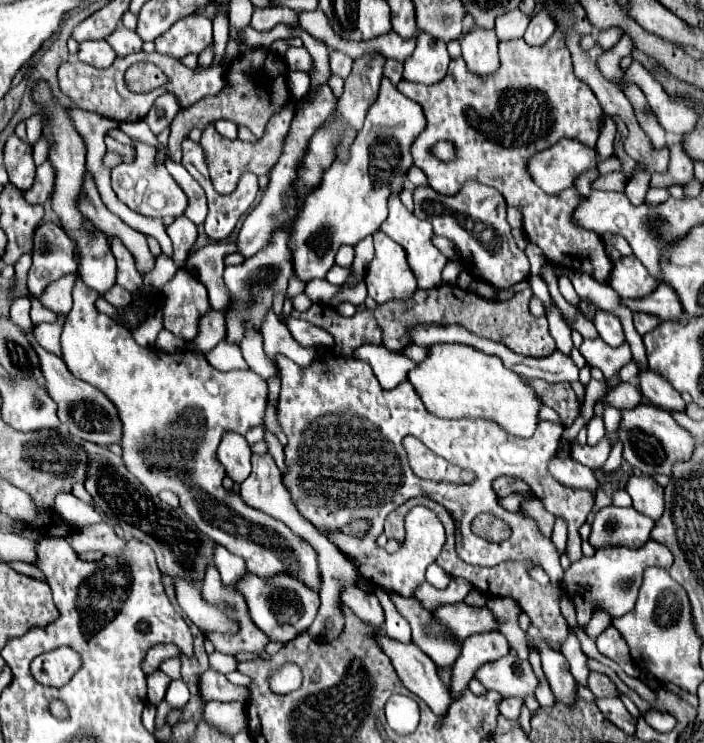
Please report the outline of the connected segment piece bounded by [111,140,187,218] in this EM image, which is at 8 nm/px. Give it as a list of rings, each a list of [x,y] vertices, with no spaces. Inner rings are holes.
[[[137,140],[137,160],[133,164],[119,164],[111,170],[111,186],[113,192],[117,194],[117,198],[127,204],[131,210],[145,214],[145,216],[153,216],[153,218],[165,218],[165,216],[181,216],[185,214],[185,192],[181,190],[181,186],[173,180],[173,176],[169,176],[165,166],[157,166],[153,168],[153,160],[155,160],[155,148],[149,144],[141,144]]]

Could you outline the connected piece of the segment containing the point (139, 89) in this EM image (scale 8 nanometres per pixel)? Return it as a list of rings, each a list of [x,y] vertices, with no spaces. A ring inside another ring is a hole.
[[[139,62],[133,64],[125,74],[127,88],[135,94],[147,94],[159,86],[165,86],[169,80],[167,76],[151,62]]]

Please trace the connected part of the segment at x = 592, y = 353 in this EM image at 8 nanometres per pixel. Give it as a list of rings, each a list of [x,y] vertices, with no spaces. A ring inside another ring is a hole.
[[[585,340],[581,344],[581,354],[585,356],[587,362],[591,362],[591,366],[597,366],[603,370],[605,374],[605,380],[609,380],[609,386],[617,386],[619,380],[617,380],[617,370],[621,366],[625,366],[631,358],[631,352],[629,352],[629,344],[621,344],[617,348],[605,344],[603,340]]]

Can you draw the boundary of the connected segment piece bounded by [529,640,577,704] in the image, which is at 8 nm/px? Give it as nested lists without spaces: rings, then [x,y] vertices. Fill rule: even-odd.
[[[529,640],[529,644],[535,644],[541,652],[543,672],[549,680],[555,700],[565,700],[565,704],[573,704],[573,700],[577,700],[577,682],[569,672],[569,664],[567,664],[565,656],[561,652],[549,648],[545,642]]]

